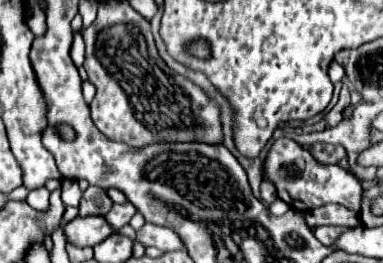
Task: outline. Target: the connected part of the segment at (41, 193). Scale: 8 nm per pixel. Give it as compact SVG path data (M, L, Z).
M42 187L42 189L32 189L32 191L28 191L26 203L30 203L34 209L44 211L44 209L48 209L48 195L50 195L50 191L48 191L46 187Z

